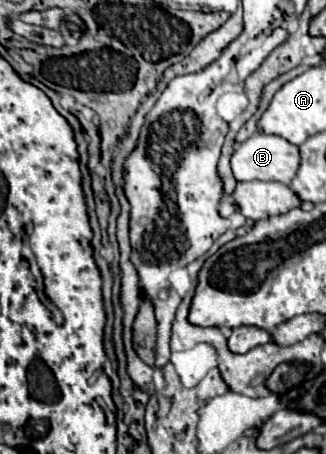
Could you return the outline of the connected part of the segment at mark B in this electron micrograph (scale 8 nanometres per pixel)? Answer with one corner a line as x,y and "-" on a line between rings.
254,134
242,142
232,156
232,172
236,180
276,180
290,184
300,168
300,148
282,136
274,134

